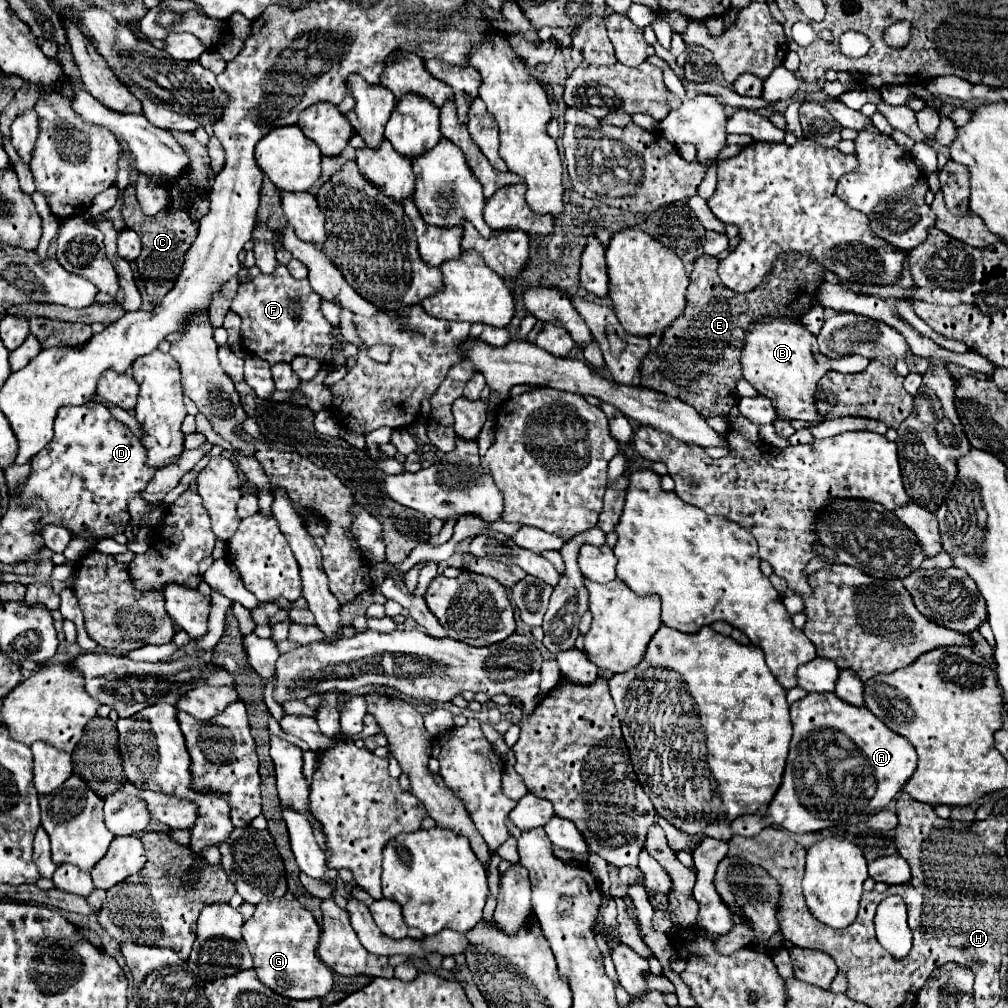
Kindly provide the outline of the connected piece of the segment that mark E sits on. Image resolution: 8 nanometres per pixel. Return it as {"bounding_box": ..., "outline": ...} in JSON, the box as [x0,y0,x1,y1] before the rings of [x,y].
{"bounding_box":[640,256,824,416],"outline":[[[700,256],[694,262],[694,268],[690,272],[690,288],[688,288],[688,304],[680,320],[664,332],[662,342],[656,350],[650,350],[648,362],[646,356],[642,360],[642,380],[640,386],[662,390],[666,394],[678,396],[680,400],[696,406],[696,410],[702,416],[724,416],[728,414],[734,404],[740,400],[736,384],[740,378],[740,350],[744,346],[744,338],[748,328],[766,316],[784,316],[792,320],[800,320],[806,312],[810,312],[812,304],[816,302],[818,286],[824,282],[824,266],[808,260],[808,256],[788,256],[788,260],[778,260],[776,268],[768,274],[768,280],[764,284],[748,294],[736,294],[734,290],[726,288],[722,282],[712,282],[708,276],[716,276],[718,258],[716,256]]]}

